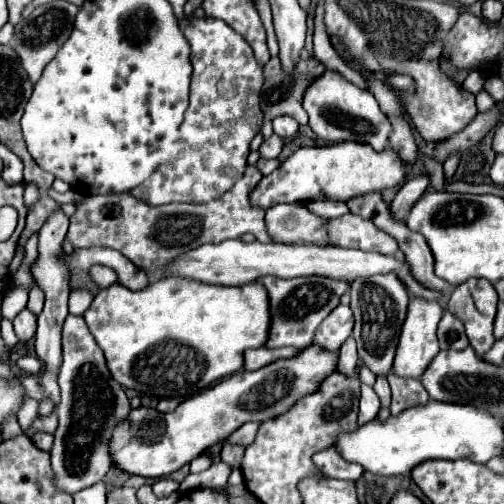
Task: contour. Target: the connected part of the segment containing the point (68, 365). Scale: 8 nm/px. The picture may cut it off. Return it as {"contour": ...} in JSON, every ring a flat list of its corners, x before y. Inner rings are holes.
{"contour":[[67,316,63,324,63,364,59,368,61,400,55,408,59,426,55,430,55,442,51,448,51,468,55,474,55,486,61,492,75,494,87,486,99,482,109,470,111,460,107,454,107,442,113,428,127,418,131,406,125,390,113,380,103,350,95,344,83,316]]}

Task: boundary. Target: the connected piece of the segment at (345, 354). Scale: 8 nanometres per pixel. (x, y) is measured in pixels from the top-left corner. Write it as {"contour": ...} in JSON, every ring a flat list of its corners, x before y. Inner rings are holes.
{"contour":[[347,338,343,342,343,346,339,348,339,362,337,362,337,370,351,376,355,372,355,364,357,364,357,348,355,348,355,340]]}

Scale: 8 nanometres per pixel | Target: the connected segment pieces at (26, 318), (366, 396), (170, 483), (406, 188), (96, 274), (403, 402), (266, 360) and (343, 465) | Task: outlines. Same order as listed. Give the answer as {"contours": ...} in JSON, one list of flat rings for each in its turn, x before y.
{"contours":[[[25,308,23,312,17,314,17,318,13,320,13,326,15,326,15,334,19,338,19,342,27,344,29,338,35,336,35,328,37,328,37,318]],[[361,386,361,410,359,410,359,424,365,424,369,420,373,420,377,416,381,408,381,402,379,402,379,396,375,394,373,388,369,386]],[[159,478,159,480,155,480,155,484,153,484,155,496,169,496,169,494,173,494,173,492,177,492,177,490,179,490,179,482,173,480,173,478]],[[429,174,409,178,409,180,401,186,401,190,395,194,393,202,391,202,391,212,393,212,393,216,399,218,399,220,405,220,407,214,409,214,409,210,413,208,413,204,425,194,429,182,431,182]],[[99,264,91,266,89,276,91,276,91,280,93,280,99,288,105,288,105,286,111,286,113,282,117,282,115,272,113,272,111,268,107,268,107,266,99,266]],[[389,374,389,384,391,384,391,414,399,414,407,408,413,408,415,404,425,404,429,400,427,390,423,388,423,384,415,378,401,378,401,376,393,376]],[[255,348,255,350,247,350,245,352,245,370,259,370,275,360,281,360,281,358,293,358,297,356,299,350,297,348,277,348,277,350,271,350,271,348]],[[331,446,327,450,321,450,313,456,315,466,323,472,327,478,339,478,339,480,357,480,363,474,363,468,359,464,351,464,343,460,337,450]]]}

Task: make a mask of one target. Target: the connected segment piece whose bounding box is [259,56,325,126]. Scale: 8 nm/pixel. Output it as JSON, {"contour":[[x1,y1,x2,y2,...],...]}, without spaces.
{"contour":[[279,56,271,58,265,66,263,66,263,72,265,72,265,84,261,88,261,94,259,94,259,102,261,102,261,110,265,114,265,120,273,120,281,114,287,114,291,118,295,118,301,126,307,124,307,112,303,110,303,92,319,78,323,76,325,72,325,66,315,60,315,58,309,58,309,60,301,60,297,62,295,70,293,72,285,72,283,66,281,66,281,60]]}

